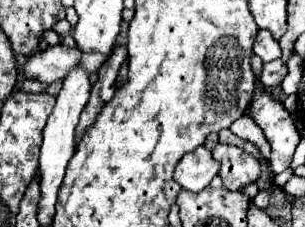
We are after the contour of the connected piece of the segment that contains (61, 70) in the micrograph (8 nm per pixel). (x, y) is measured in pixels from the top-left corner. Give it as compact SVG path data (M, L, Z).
M59 44L59 46L49 46L43 54L33 54L27 64L23 66L23 74L27 78L35 78L45 84L53 84L55 80L61 82L75 64L79 64L81 52L79 48L69 48Z

